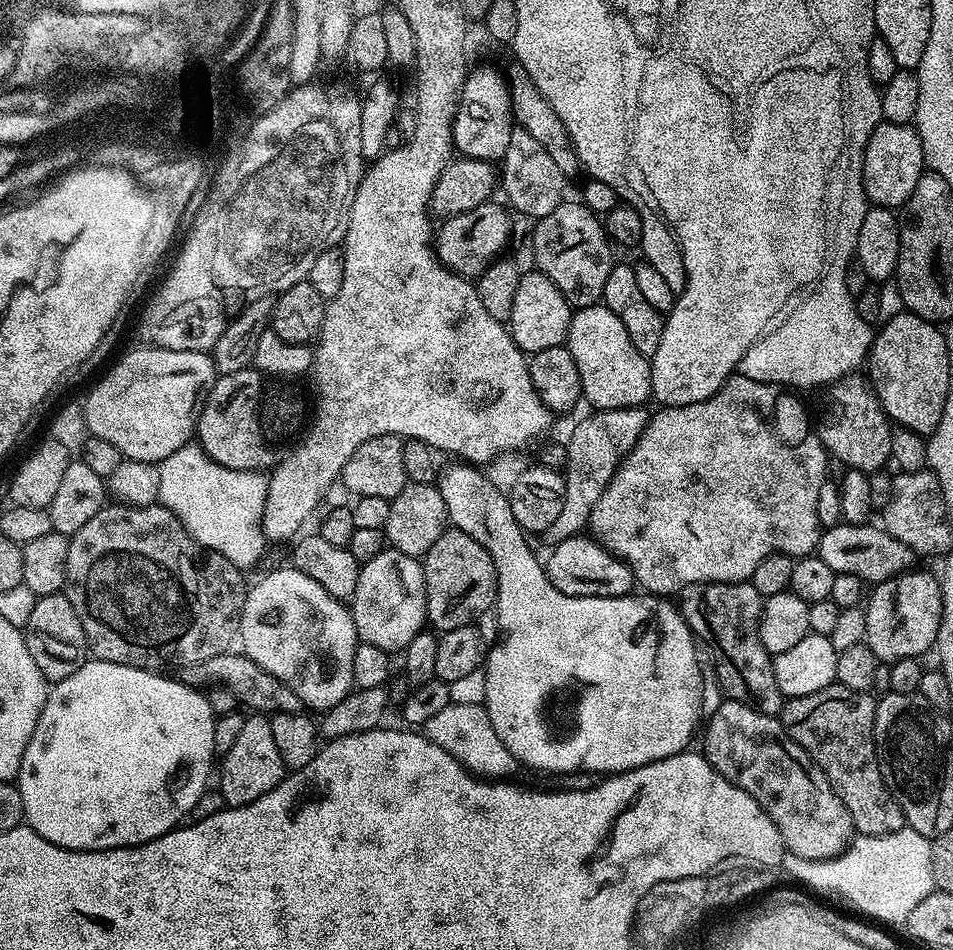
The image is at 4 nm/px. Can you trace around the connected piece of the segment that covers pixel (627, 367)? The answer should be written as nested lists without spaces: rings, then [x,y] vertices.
[[[603,303],[573,311],[566,346],[574,358],[574,366],[578,366],[583,399],[589,400],[593,409],[639,408],[649,403],[653,365],[649,357],[634,350],[634,342],[630,342],[626,326],[622,326],[622,322],[618,322],[618,314],[604,307]]]

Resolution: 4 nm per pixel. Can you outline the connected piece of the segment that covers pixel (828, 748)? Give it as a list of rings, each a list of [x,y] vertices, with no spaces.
[[[832,684],[814,694],[791,697],[778,719],[788,736],[826,774],[834,794],[846,806],[853,829],[862,836],[885,836],[905,828],[902,806],[886,786],[876,757],[874,718],[877,697],[872,692],[850,690]]]

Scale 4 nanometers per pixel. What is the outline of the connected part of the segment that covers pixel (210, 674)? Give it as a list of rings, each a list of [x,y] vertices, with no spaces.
[[[229,650],[221,655],[215,655],[205,663],[185,665],[177,671],[177,679],[195,688],[206,688],[210,685],[221,686],[230,690],[243,707],[246,705],[258,714],[270,716],[275,713],[294,713],[301,709],[300,699],[288,686],[263,670],[244,653],[237,652],[236,654],[235,652],[237,651]]]

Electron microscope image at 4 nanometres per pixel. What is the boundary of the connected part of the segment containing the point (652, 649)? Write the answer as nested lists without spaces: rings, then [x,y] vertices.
[[[452,462],[448,469],[441,471],[438,476],[438,487],[442,494],[442,502],[446,502],[446,510],[448,511],[448,519],[451,527],[462,530],[466,534],[470,534],[470,538],[474,538],[474,542],[478,542],[478,546],[482,546],[490,554],[490,558],[494,562],[494,570],[496,571],[496,603],[494,605],[494,617],[496,616],[496,624],[500,627],[500,637],[496,640],[496,645],[489,647],[486,652],[486,659],[482,665],[482,675],[485,680],[485,696],[482,705],[488,712],[490,726],[494,728],[494,733],[498,734],[498,738],[502,740],[502,744],[516,759],[517,765],[523,766],[524,764],[528,768],[537,768],[540,772],[560,772],[556,774],[567,774],[569,772],[595,772],[597,774],[619,774],[622,772],[629,772],[635,768],[641,768],[647,764],[653,764],[659,760],[665,760],[670,758],[674,754],[685,751],[689,747],[688,744],[692,740],[692,735],[696,732],[696,723],[701,723],[702,713],[700,710],[700,695],[702,694],[702,674],[700,673],[700,667],[698,666],[698,658],[696,657],[696,649],[698,647],[698,641],[693,636],[692,631],[688,628],[684,622],[683,616],[680,615],[677,605],[669,602],[667,599],[661,598],[655,594],[629,594],[627,596],[615,596],[614,598],[598,598],[597,596],[567,596],[562,594],[552,583],[548,580],[548,574],[545,565],[535,556],[534,553],[528,549],[529,537],[526,535],[523,528],[518,526],[518,522],[514,518],[514,510],[512,509],[511,499],[507,495],[504,496],[496,489],[496,484],[492,480],[487,480],[483,476],[479,467],[473,466],[467,462]]]

